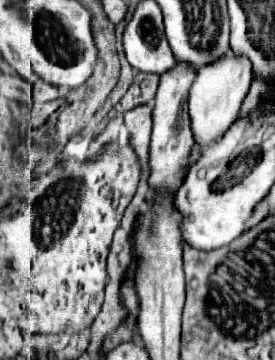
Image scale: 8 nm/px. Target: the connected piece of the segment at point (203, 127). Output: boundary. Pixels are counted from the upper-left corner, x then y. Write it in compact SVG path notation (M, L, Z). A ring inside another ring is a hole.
M232 53L222 59L222 63L212 63L212 67L202 67L198 71L192 87L190 87L190 99L188 99L188 111L190 111L190 127L194 143L204 151L210 145L218 143L226 131L232 127L232 123L238 119L244 97L248 95L252 81L250 73L250 61L238 59Z

